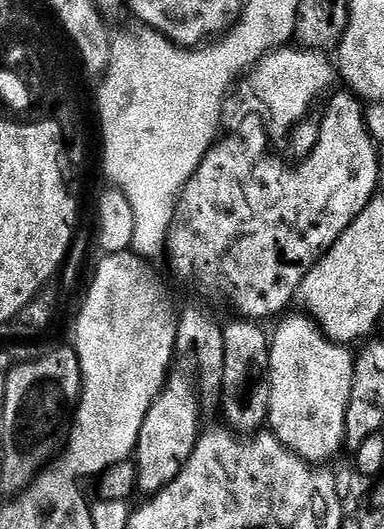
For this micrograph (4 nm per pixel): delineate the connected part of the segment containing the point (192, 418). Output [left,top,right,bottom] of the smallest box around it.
[133,372,201,495]

